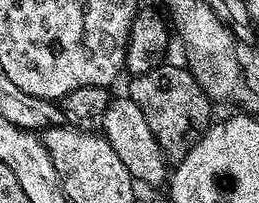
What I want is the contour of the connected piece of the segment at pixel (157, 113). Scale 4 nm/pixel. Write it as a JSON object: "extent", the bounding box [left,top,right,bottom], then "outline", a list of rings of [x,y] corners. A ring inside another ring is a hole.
{"extent":[127,62,211,162],"outline":[[[166,62],[155,70],[147,70],[147,74],[132,77],[128,82],[130,84],[127,95],[135,102],[135,106],[139,106],[139,110],[143,110],[143,118],[147,118],[147,126],[151,126],[151,134],[155,134],[155,142],[159,142],[159,146],[165,151],[166,161],[176,162],[184,158],[191,150],[191,146],[195,146],[195,142],[199,142],[199,138],[208,130],[211,123],[210,98],[201,89],[197,79],[193,77],[193,73],[189,71],[188,67],[181,65],[180,68],[177,64]]]}

